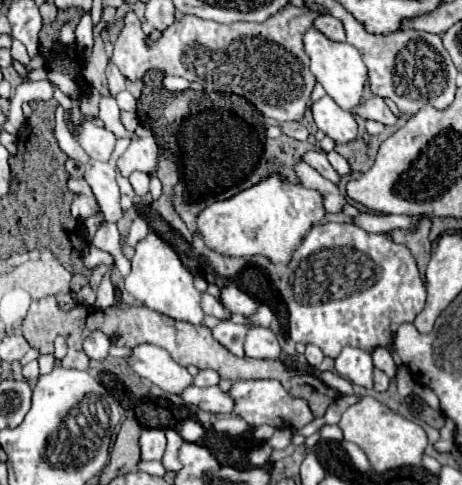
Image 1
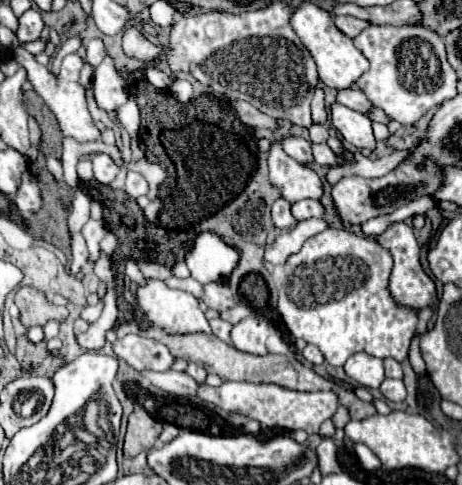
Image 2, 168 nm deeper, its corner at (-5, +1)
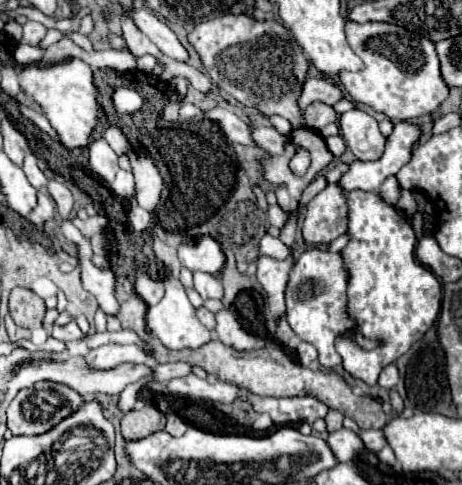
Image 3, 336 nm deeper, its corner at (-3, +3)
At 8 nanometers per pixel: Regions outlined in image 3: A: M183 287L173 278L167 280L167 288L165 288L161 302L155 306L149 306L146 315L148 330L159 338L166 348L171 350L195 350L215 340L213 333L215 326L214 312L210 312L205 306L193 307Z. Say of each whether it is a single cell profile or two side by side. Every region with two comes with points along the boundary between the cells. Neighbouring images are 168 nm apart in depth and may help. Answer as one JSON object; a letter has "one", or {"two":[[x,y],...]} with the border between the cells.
{"A":{"two":[[195,308],[196,317],[212,332]]}}

